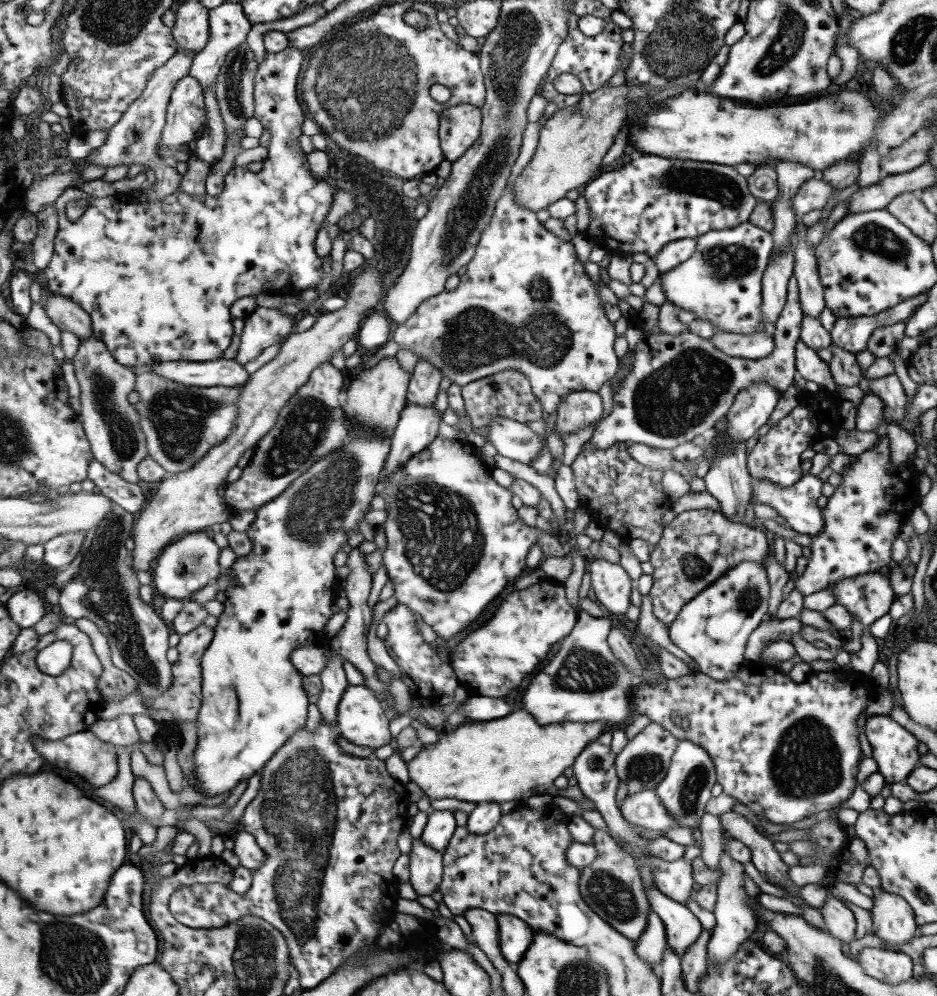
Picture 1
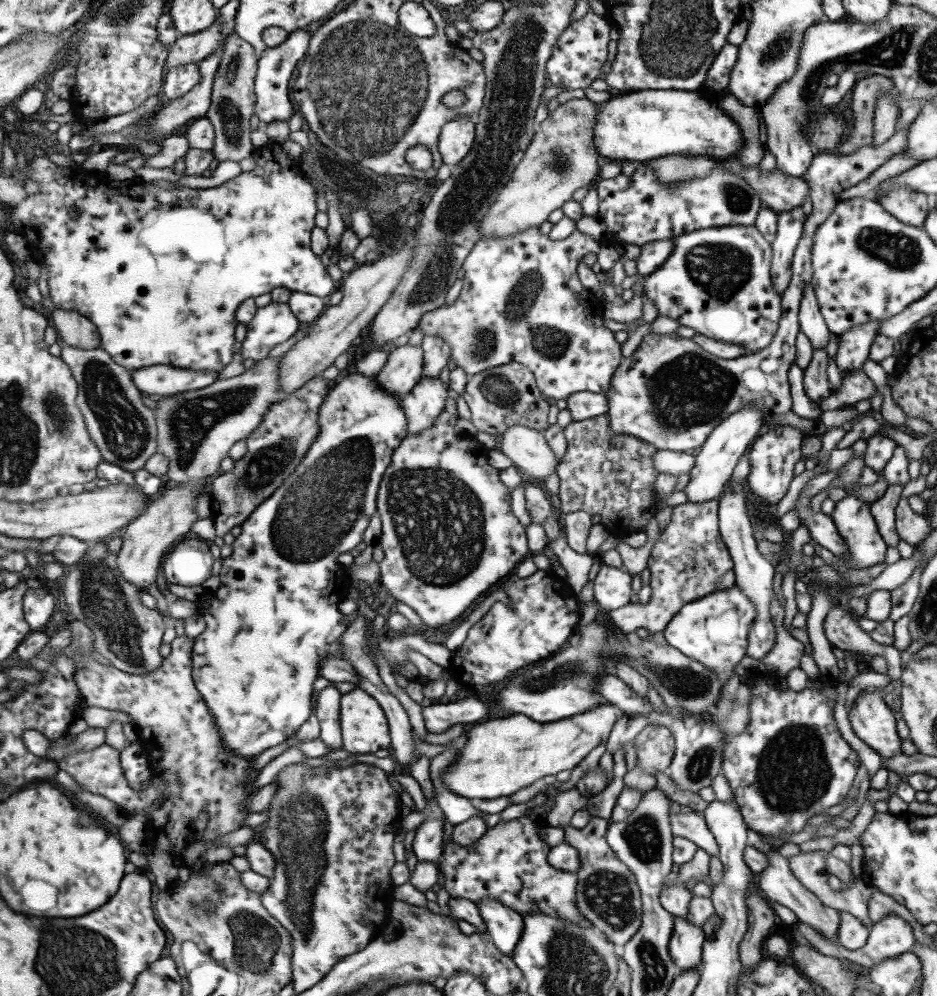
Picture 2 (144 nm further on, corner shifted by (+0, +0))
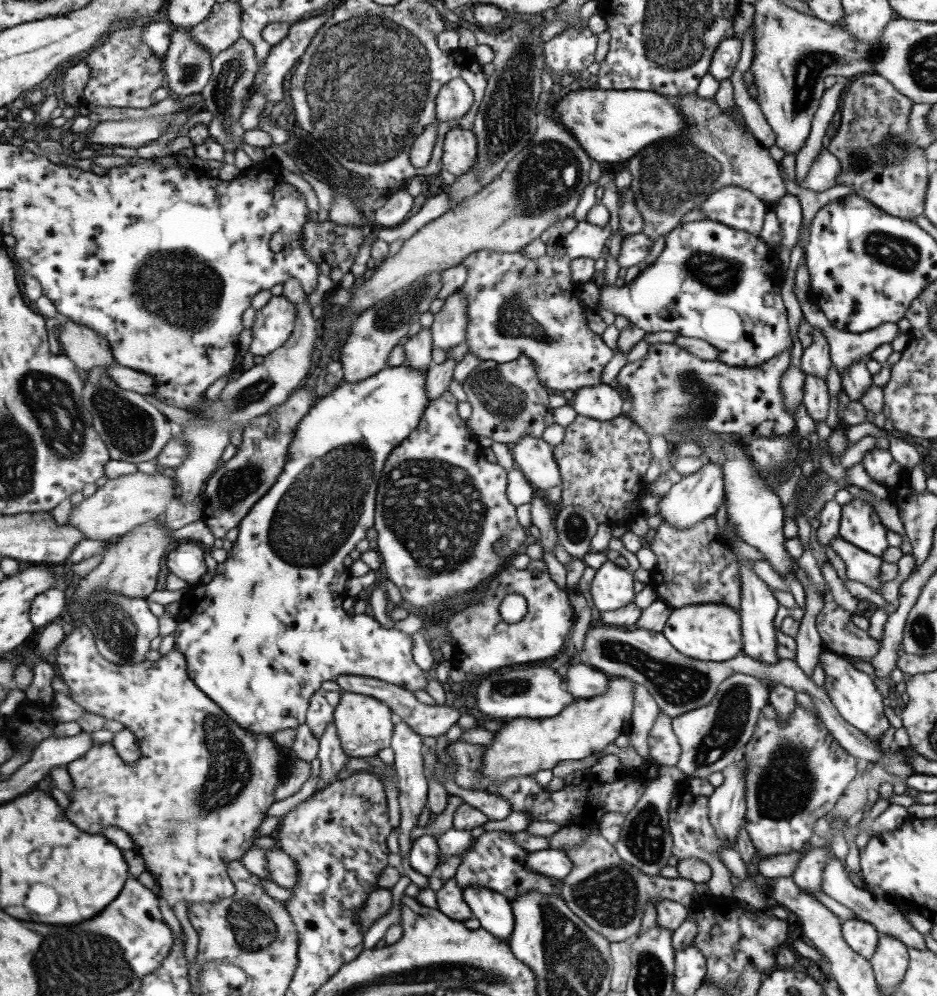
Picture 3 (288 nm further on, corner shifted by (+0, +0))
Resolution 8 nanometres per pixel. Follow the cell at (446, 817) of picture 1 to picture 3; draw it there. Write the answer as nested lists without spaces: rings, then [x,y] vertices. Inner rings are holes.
[[[425,834],[415,840],[415,846],[409,854],[409,864],[415,872],[419,872],[425,878],[431,878],[437,874],[437,866],[441,864],[441,848],[439,838],[433,834]]]

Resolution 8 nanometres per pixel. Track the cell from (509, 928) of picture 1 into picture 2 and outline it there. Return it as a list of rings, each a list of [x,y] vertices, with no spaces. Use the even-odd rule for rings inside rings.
[[[479,900],[481,916],[487,924],[487,934],[493,938],[493,942],[509,956],[517,950],[523,934],[525,934],[525,916],[501,900]]]

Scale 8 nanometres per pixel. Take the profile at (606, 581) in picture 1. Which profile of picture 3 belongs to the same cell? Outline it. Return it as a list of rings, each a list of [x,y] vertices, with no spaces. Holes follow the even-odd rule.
[[[605,562],[599,570],[595,570],[595,578],[589,588],[589,604],[595,606],[599,612],[617,612],[625,606],[631,606],[635,598],[633,584],[635,578],[631,572],[619,568],[613,562]]]

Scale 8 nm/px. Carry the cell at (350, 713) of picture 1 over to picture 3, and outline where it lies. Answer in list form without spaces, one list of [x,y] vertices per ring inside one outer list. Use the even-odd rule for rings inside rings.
[[[343,692],[341,704],[335,710],[335,724],[337,732],[341,736],[341,746],[345,746],[345,754],[349,758],[377,758],[377,754],[385,748],[391,748],[391,740],[395,736],[397,724],[395,724],[395,712],[393,708],[373,696],[357,694],[357,692]]]

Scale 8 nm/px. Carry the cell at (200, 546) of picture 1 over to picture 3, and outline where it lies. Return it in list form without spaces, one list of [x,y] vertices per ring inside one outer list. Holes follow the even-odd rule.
[[[191,542],[191,544],[177,544],[169,556],[167,556],[167,568],[171,574],[181,576],[183,580],[189,580],[189,588],[201,584],[201,576],[207,574],[205,554],[209,550]]]

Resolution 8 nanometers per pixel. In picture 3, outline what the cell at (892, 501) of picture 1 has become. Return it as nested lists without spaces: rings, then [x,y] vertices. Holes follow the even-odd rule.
[[[851,500],[841,506],[839,538],[847,540],[853,548],[879,558],[889,548],[887,528],[879,522],[873,506],[861,500]]]

